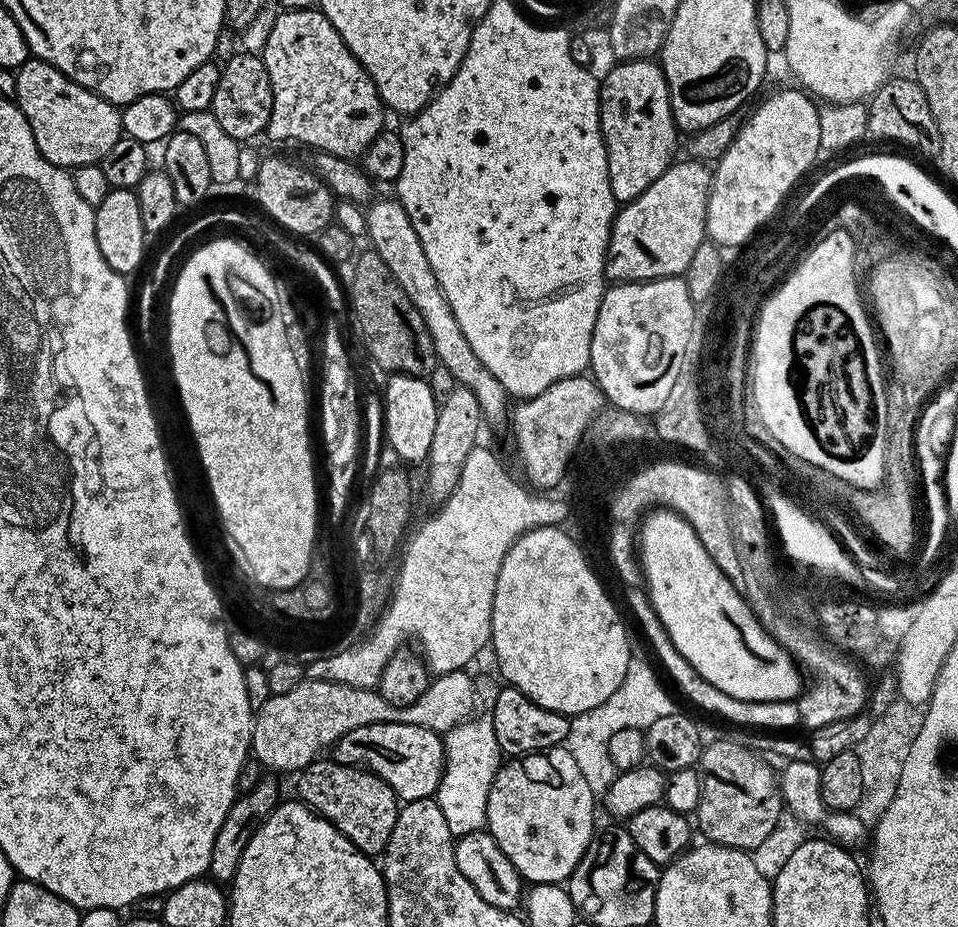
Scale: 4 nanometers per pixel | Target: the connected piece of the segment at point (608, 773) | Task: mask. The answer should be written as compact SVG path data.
M633 654L626 668L626 677L618 689L614 690L614 693L610 694L601 706L571 717L569 721L566 747L574 760L578 762L578 770L581 771L582 778L585 778L593 795L602 796L606 793L617 774L609 754L611 735L626 728L643 730L650 722L675 710L676 704L658 680L651 666L640 657L640 654Z

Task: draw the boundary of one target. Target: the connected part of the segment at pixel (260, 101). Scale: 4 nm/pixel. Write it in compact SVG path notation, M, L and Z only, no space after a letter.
M240 52L223 63L210 111L228 135L239 142L246 142L259 133L261 135L267 129L272 108L273 88L259 53Z

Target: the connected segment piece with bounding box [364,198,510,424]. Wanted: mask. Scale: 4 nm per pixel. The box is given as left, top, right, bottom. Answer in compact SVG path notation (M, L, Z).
M389 198L389 200L373 199L367 205L365 216L365 226L367 228L367 239L372 239L371 251L386 262L394 282L402 286L406 298L414 302L414 306L422 314L422 322L426 322L426 330L430 330L430 342L434 342L436 359L439 367L450 370L454 374L457 385L464 387L478 398L481 417L492 424L505 423L510 412L510 397L508 391L478 362L478 354L474 354L470 342L466 342L466 334L458 326L458 318L450 310L450 302L442 294L438 286L438 278L434 278L434 270L430 270L430 262L426 258L426 250L422 250L422 242L418 242L418 234L414 234L414 225L411 224L406 210L399 200Z

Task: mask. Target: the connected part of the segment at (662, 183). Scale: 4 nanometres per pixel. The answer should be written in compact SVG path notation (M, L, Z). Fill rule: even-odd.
M691 158L677 159L657 178L647 190L642 190L638 198L623 205L612 222L612 233L608 243L606 276L612 282L639 282L660 280L664 276L683 276L694 258L694 250L705 243L708 227L708 195L712 189L713 169L707 163Z

